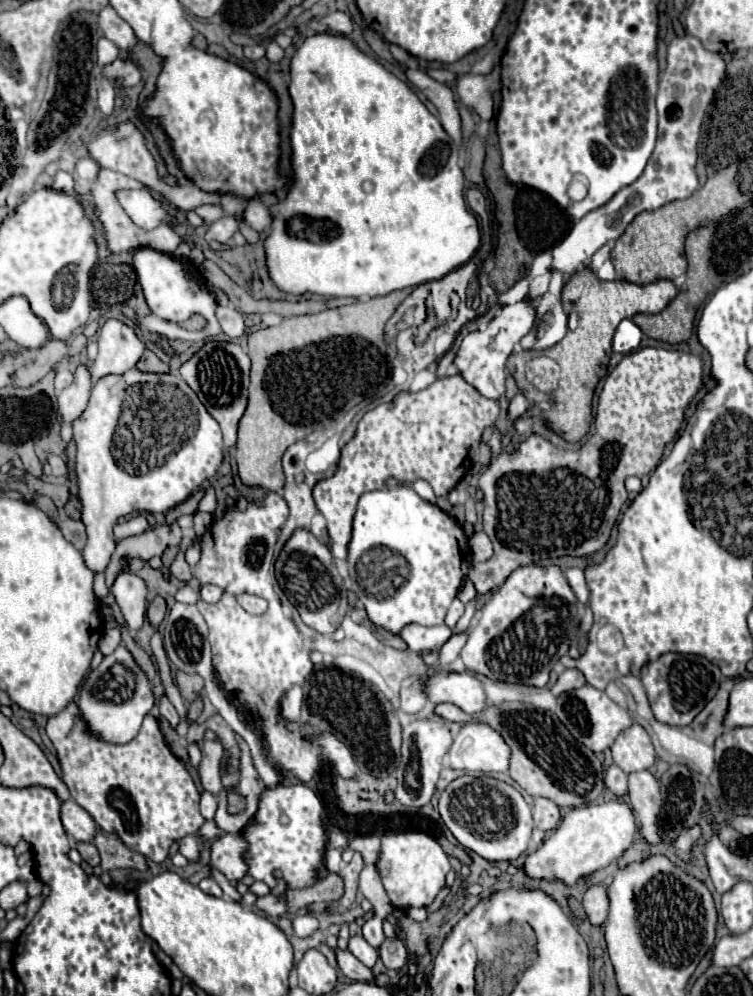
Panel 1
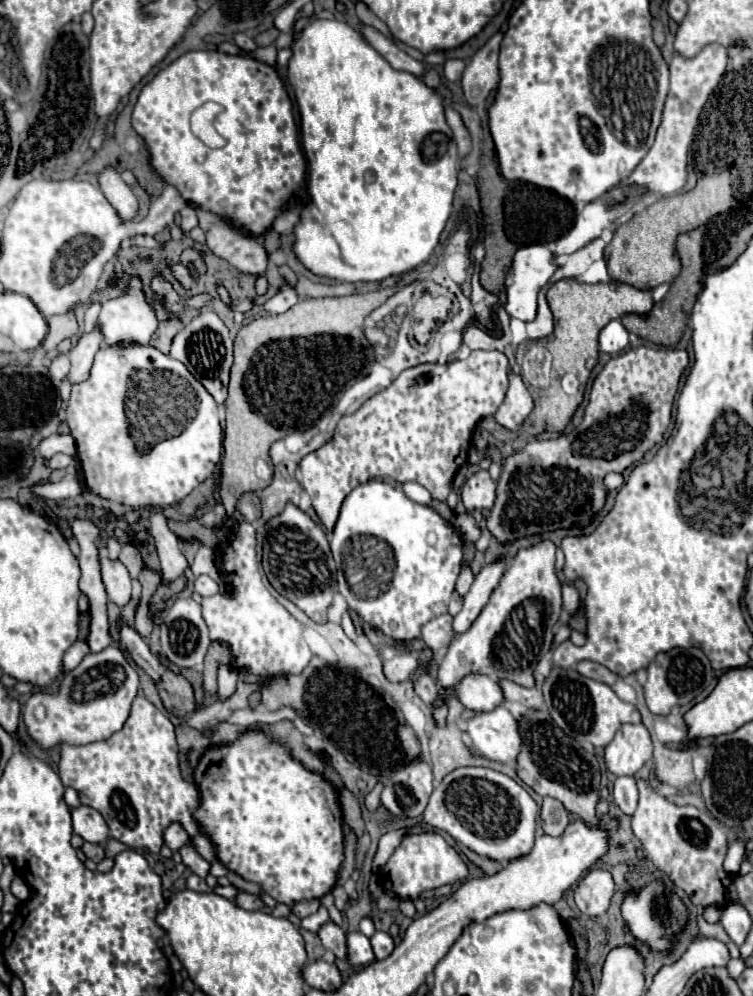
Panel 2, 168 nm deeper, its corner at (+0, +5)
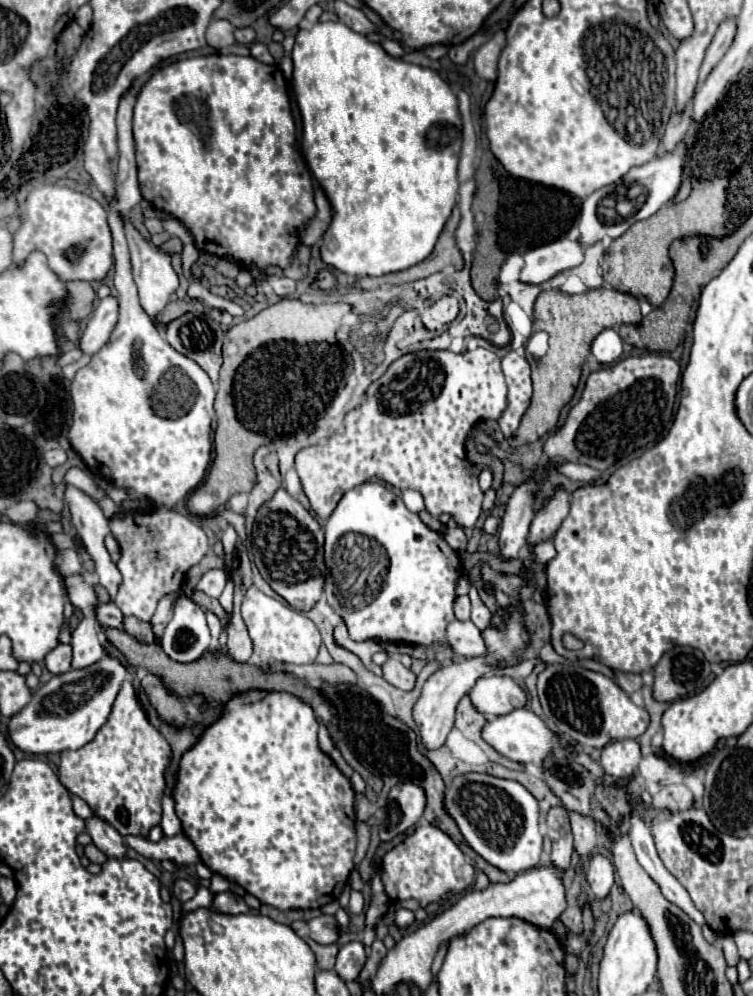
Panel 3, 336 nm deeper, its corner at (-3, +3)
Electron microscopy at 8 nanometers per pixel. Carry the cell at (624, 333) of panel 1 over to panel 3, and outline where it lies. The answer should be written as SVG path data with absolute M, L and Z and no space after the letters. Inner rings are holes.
M614 328L600 332L592 342L592 354L600 364L612 364L614 360L618 360L622 356L622 348L622 338Z

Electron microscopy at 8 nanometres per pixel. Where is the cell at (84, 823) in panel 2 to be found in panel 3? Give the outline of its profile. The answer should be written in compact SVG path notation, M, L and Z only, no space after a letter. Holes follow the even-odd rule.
M98 816L88 818L86 820L86 834L92 838L96 848L100 848L108 858L122 858L126 854L124 838L118 834L116 828L112 828L102 818L98 818Z

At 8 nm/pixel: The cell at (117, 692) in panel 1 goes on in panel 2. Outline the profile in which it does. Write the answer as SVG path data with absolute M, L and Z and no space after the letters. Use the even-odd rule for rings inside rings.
M107 646L103 652L87 654L75 670L61 678L55 694L35 692L27 700L23 708L27 734L45 750L57 744L89 744L105 740L125 724L137 688L139 676L117 646Z

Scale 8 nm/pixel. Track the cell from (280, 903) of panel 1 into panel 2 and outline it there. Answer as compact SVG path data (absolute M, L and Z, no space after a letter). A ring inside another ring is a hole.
M239 892L237 898L235 898L235 904L243 910L263 910L265 904L261 902L259 896L253 896L253 894L247 894L247 892Z

